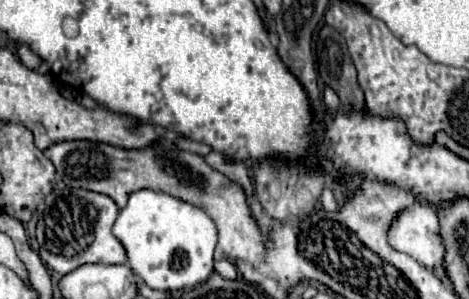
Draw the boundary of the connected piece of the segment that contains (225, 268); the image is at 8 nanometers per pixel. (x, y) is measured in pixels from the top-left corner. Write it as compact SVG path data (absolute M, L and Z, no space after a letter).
M227 260L215 261L214 269L225 279L235 280L237 277L236 267Z

